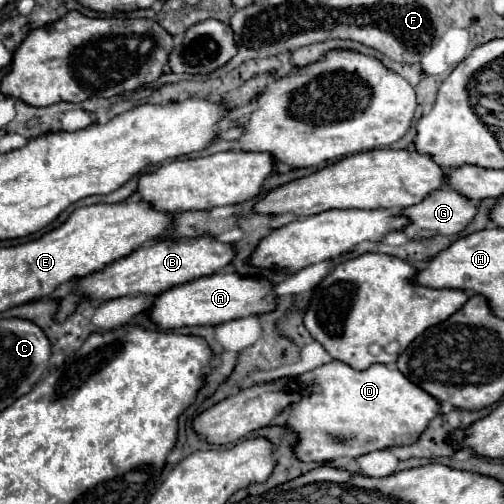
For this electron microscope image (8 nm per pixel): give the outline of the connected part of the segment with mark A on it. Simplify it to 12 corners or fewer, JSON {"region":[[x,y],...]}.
{"region":[[216,273],[156,295],[160,329],[268,313],[272,283]]}

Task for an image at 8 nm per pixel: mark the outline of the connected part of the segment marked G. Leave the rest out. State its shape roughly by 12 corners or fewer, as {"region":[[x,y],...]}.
{"region":[[436,189],[402,209],[408,237],[460,233],[476,205]]}

